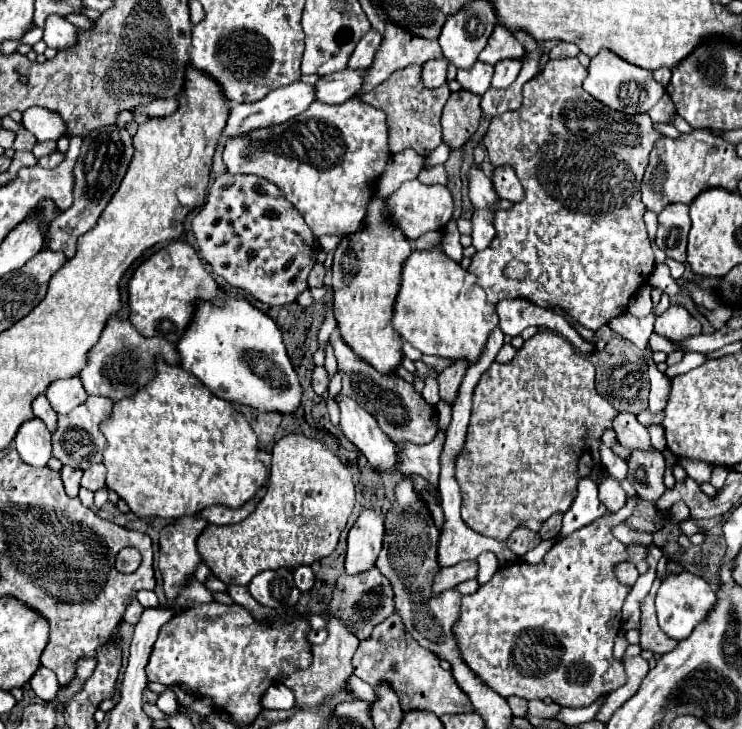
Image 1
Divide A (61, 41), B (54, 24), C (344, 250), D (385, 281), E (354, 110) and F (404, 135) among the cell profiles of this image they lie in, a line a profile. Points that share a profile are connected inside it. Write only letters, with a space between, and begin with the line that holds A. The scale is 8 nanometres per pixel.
A B
C D
E
F

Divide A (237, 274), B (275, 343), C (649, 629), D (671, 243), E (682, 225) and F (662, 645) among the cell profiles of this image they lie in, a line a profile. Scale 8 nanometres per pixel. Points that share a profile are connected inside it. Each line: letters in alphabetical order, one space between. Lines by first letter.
A
B
C F
D E

